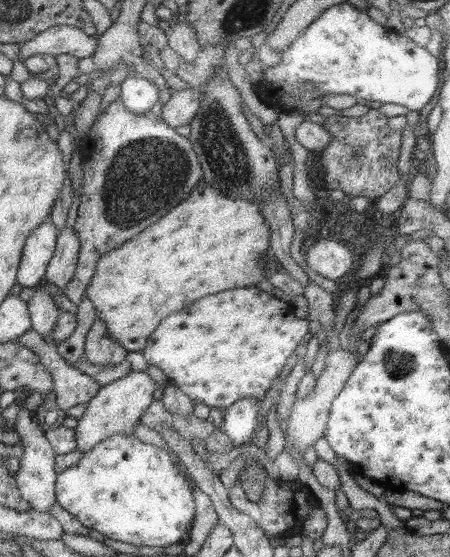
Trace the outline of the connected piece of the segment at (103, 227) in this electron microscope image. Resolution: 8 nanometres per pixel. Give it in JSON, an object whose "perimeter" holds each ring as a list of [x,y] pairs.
{"perimeter":[[[117,91],[102,104],[101,112],[92,124],[80,153],[83,164],[82,196],[74,231],[80,239],[81,248],[74,276],[64,290],[66,298],[75,305],[80,304],[79,300],[85,296],[85,290],[94,276],[95,266],[104,254],[120,248],[124,242],[143,232],[166,212],[170,212],[176,204],[187,200],[197,183],[203,179],[203,169],[189,139],[180,135],[152,111],[144,114],[129,111]]]}

